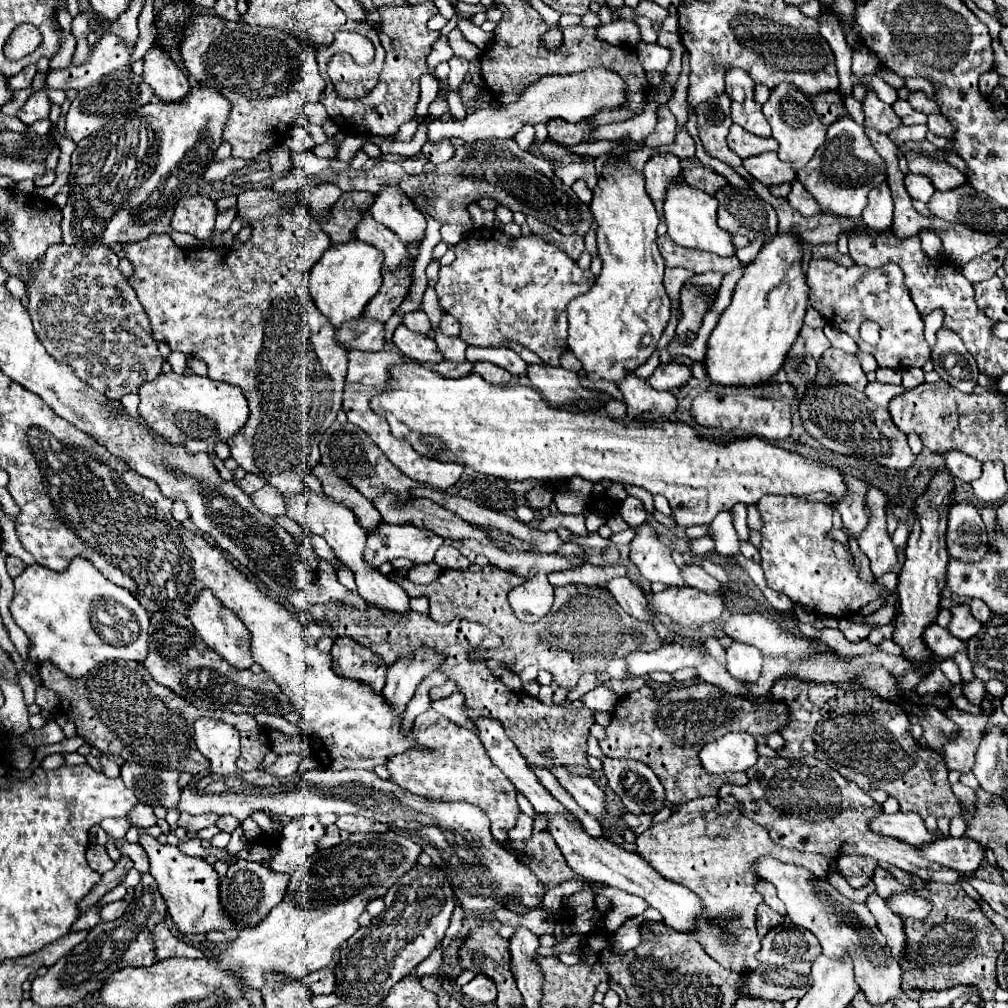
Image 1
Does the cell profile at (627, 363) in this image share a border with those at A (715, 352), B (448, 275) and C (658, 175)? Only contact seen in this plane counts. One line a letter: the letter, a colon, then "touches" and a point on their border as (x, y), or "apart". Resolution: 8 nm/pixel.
A: apart
B: touches (566, 311)
C: touches (649, 197)

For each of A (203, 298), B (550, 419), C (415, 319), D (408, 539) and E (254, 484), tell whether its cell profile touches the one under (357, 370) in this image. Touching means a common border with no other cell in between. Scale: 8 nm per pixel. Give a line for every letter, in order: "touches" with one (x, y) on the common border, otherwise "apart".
A: touches (346, 366)
B: touches (393, 365)
C: apart
D: apart
E: apart

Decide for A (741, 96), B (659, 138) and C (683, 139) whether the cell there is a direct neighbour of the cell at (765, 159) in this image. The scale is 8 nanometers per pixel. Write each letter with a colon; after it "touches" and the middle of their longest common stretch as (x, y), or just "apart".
A: apart
B: apart
C: apart

